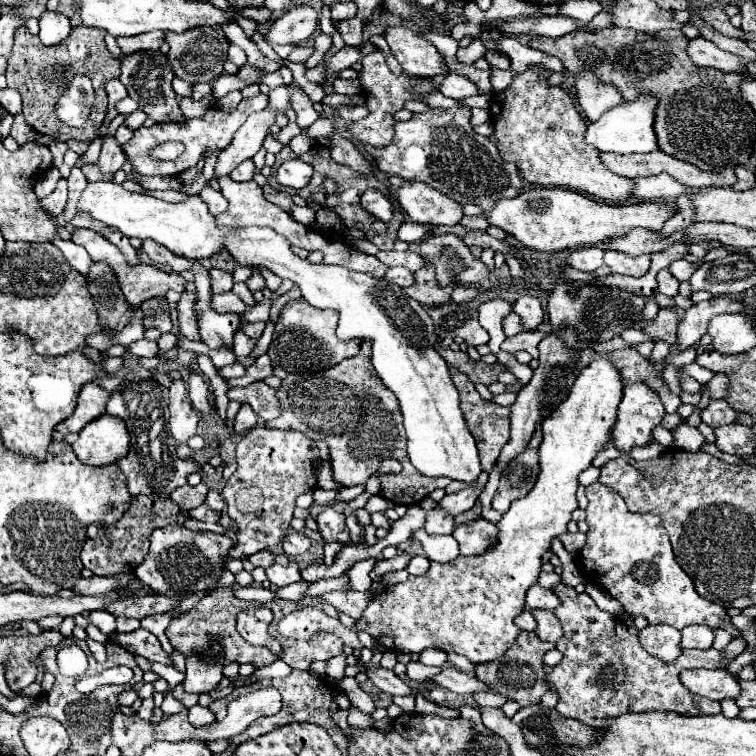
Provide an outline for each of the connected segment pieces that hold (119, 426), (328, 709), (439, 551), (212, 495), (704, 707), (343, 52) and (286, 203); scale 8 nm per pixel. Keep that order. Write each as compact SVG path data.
M103 414L89 422L73 444L73 452L83 464L113 464L129 452L129 432L121 418Z
M291 670L291 674L287 678L271 678L271 680L263 680L261 684L263 686L275 686L281 696L283 696L283 708L275 714L275 716L267 716L267 718L259 718L255 724L257 724L257 732L253 732L251 728L251 736L259 736L259 734L267 734L269 730L273 728L281 728L285 724L293 724L293 722L313 722L313 724L319 724L323 726L331 736L333 736L333 742L345 752L345 744L349 744L347 736L339 730L339 726L335 726L335 720L333 720L333 714L339 710L337 702L335 702L335 690L333 686L327 684L329 680L321 678L321 676L313 676L309 672L303 672L303 670Z
M417 530L413 534L413 538L417 538L421 542L425 556L433 562L453 562L459 556L459 548L457 548L457 542L453 536L431 538L425 534L425 530Z
M209 490L205 504L207 504L211 510L217 510L217 512L223 512L226 508L226 503L223 496L221 496L217 490Z
M557 584L553 588L553 592L559 596L561 600L561 608L553 610L553 614L561 620L563 624L563 638L557 640L557 650L563 654L563 660L553 668L553 672L549 674L549 680L555 684L557 692L559 692L559 702L557 702L557 710L559 714L567 716L567 718L575 718L587 726L593 728L605 728L609 718L617 718L621 714L629 714L629 712L651 712L651 710L665 710L665 712L677 712L683 716L699 716L699 714L719 714L721 706L719 702L707 700L703 696L695 696L691 694L679 680L683 670L695 670L695 668L723 668L725 666L725 652L723 650L683 650L679 658L675 658L673 662L663 662L651 654L647 654L647 650L643 650L639 638L635 634L629 634L627 626L613 614L601 610L595 606L595 602L584 593L577 594L575 588L565 586L565 584Z
M345 46L345 48L341 48L333 58L327 60L327 66L325 66L327 76L333 76L333 74L337 74L337 72L341 72L341 70L345 70L345 68L351 68L351 66L353 66L355 62L359 62L359 60L361 60L359 50L357 50L357 48L351 48L351 46Z
M269 184L263 188L263 194L265 194L265 198L269 200L269 202L273 202L273 204L277 204L279 208L283 208L285 212L289 212L289 206L293 204L293 200L291 200L291 194L289 192L279 192L279 190L273 190Z

